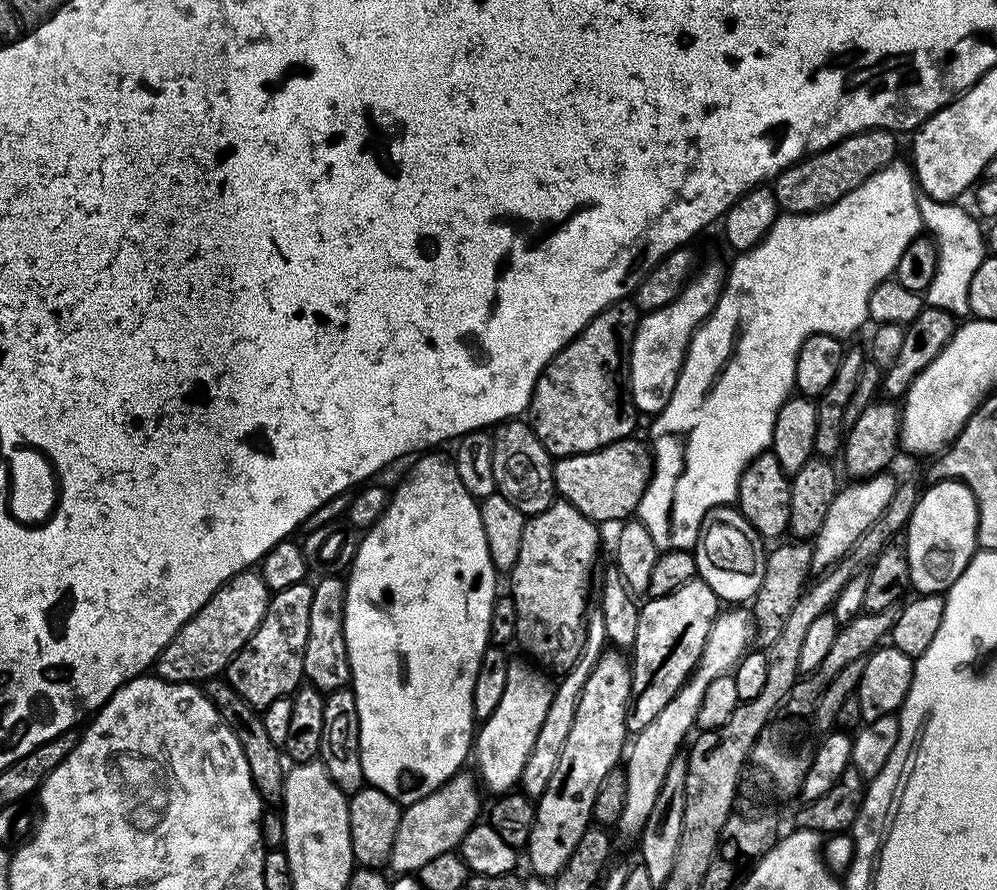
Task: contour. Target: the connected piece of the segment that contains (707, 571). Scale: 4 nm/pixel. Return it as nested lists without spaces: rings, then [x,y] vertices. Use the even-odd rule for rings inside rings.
[[[725,506],[708,513],[700,538],[696,541],[696,575],[714,590],[720,601],[740,606],[743,600],[751,601],[762,585],[765,549],[760,549],[761,541],[755,532],[748,527],[744,516],[732,506]]]

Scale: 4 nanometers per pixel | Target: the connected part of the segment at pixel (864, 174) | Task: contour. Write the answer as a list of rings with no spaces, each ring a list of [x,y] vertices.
[[[859,132],[840,140],[824,152],[801,160],[799,164],[790,165],[776,177],[770,188],[777,205],[788,214],[821,212],[846,194],[850,194],[850,190],[866,182],[866,178],[873,176],[880,168],[885,168],[897,159],[896,140],[897,137],[890,132]]]

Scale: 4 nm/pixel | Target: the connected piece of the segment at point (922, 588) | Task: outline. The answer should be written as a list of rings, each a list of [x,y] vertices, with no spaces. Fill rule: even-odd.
[[[937,480],[929,483],[920,493],[914,514],[908,519],[906,551],[908,554],[908,583],[920,594],[944,594],[967,568],[978,551],[976,527],[980,514],[976,510],[974,494],[962,480]]]

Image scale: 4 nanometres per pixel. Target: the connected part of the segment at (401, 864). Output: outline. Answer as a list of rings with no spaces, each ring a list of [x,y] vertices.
[[[453,778],[429,796],[415,800],[401,811],[390,867],[396,874],[419,873],[420,868],[430,862],[430,858],[453,851],[471,830],[473,823],[474,817],[468,813],[468,788],[460,778]]]

